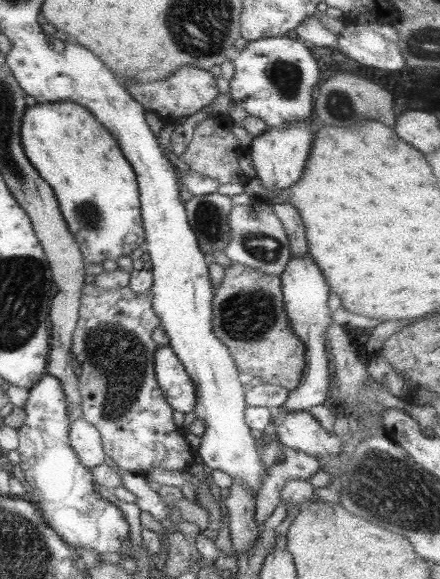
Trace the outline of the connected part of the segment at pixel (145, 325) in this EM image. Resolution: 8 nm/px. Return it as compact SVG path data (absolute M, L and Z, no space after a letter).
M93 283L85 284L80 291L79 309L69 353L80 366L77 389L81 394L81 414L98 431L103 453L120 469L142 475L152 468L185 470L193 464L196 451L186 445L182 428L172 421L172 408L163 397L153 371L153 354L158 348L151 339L151 330L159 325L158 317L151 306L152 295L132 292L127 286L118 290L102 290Z

